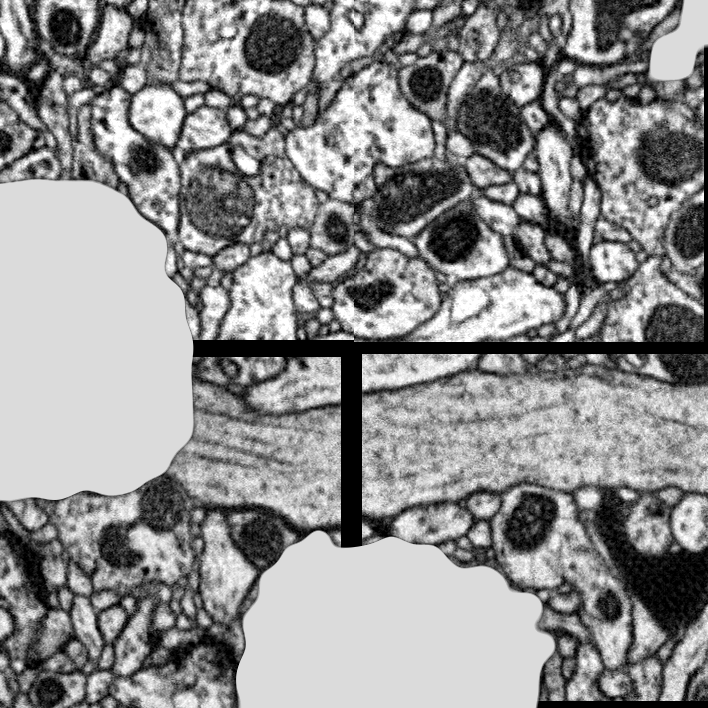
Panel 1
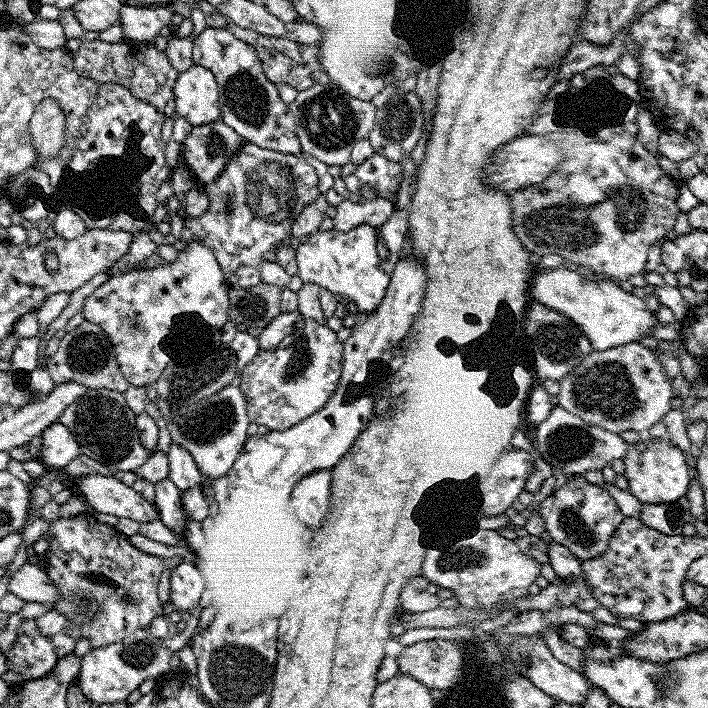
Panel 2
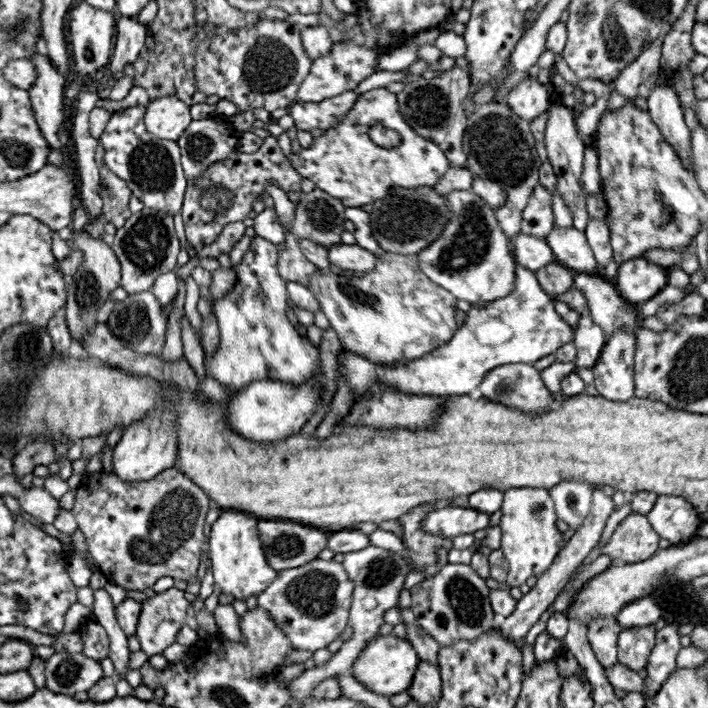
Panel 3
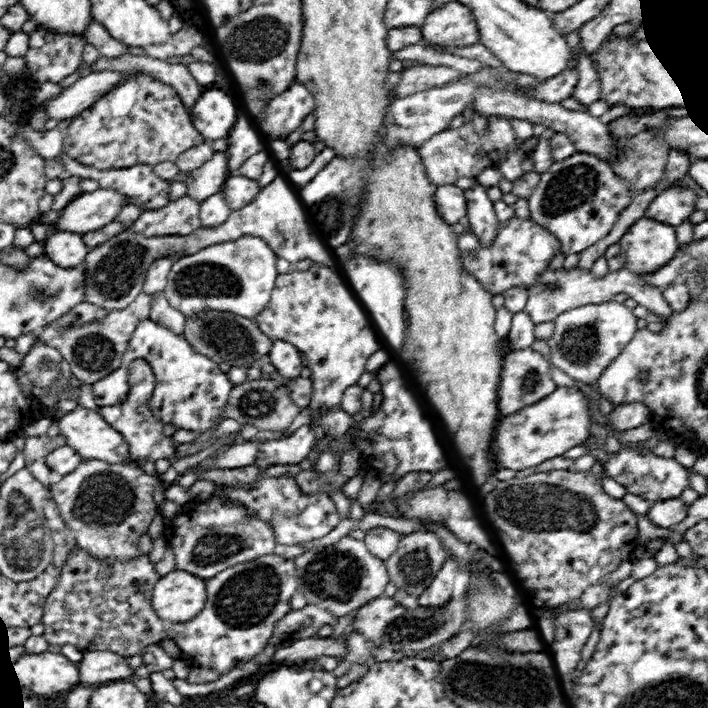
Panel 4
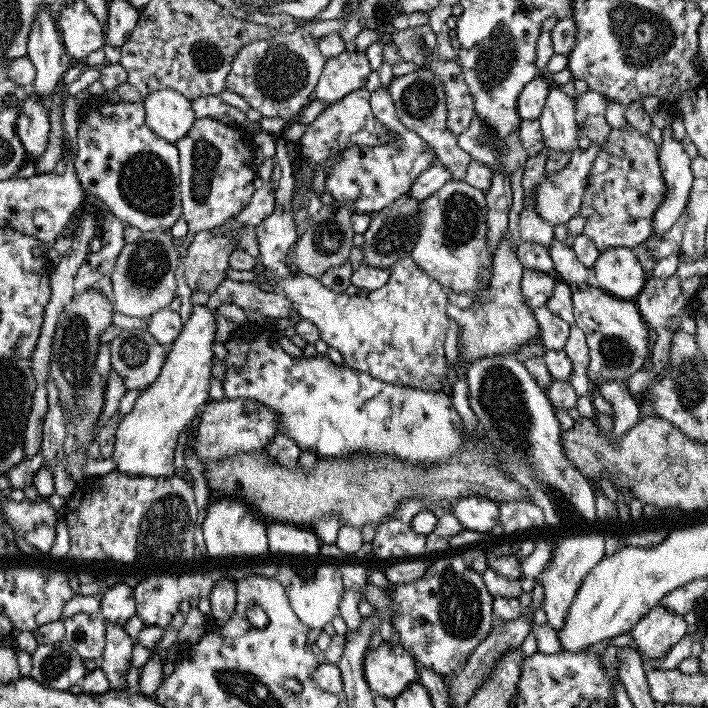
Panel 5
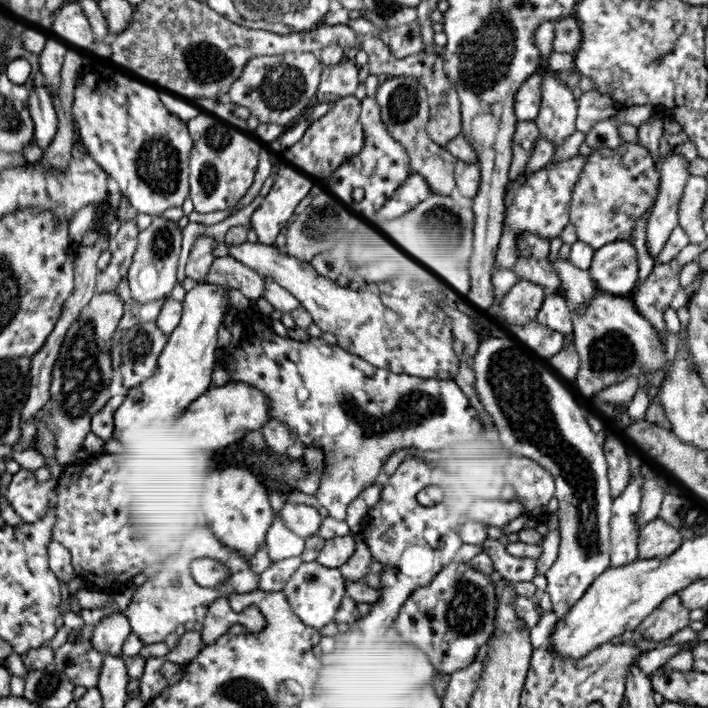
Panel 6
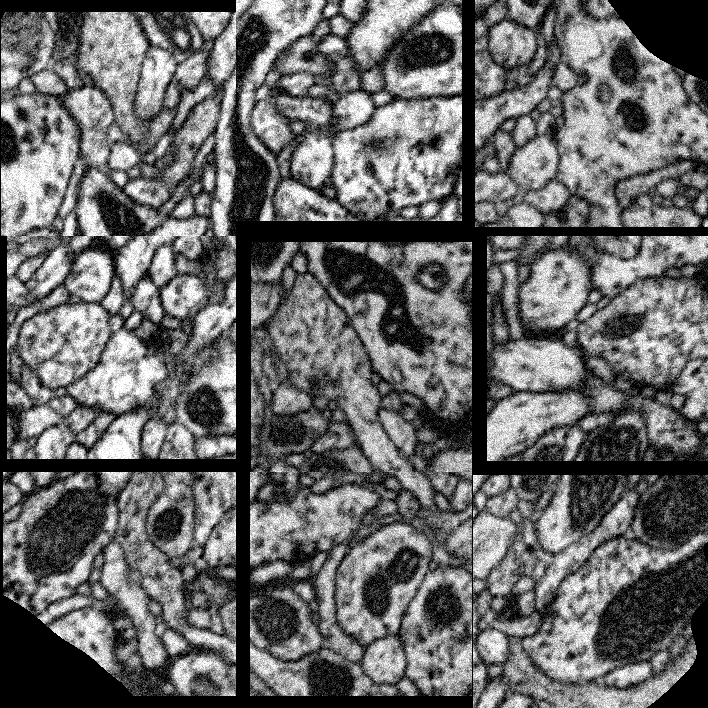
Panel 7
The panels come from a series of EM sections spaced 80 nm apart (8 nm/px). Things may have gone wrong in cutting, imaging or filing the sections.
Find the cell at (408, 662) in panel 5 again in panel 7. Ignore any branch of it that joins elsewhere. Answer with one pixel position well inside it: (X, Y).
(511, 44)

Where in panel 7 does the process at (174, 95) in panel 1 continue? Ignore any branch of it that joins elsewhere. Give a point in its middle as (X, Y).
(386, 661)

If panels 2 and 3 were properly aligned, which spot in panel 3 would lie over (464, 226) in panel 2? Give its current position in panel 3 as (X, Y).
(205, 450)

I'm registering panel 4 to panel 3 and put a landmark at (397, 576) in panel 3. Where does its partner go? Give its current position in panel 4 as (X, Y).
(554, 269)

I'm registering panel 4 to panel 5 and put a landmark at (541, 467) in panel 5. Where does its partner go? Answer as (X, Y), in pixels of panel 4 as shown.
(380, 158)

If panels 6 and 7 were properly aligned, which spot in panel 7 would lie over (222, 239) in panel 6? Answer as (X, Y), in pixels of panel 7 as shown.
(425, 501)

